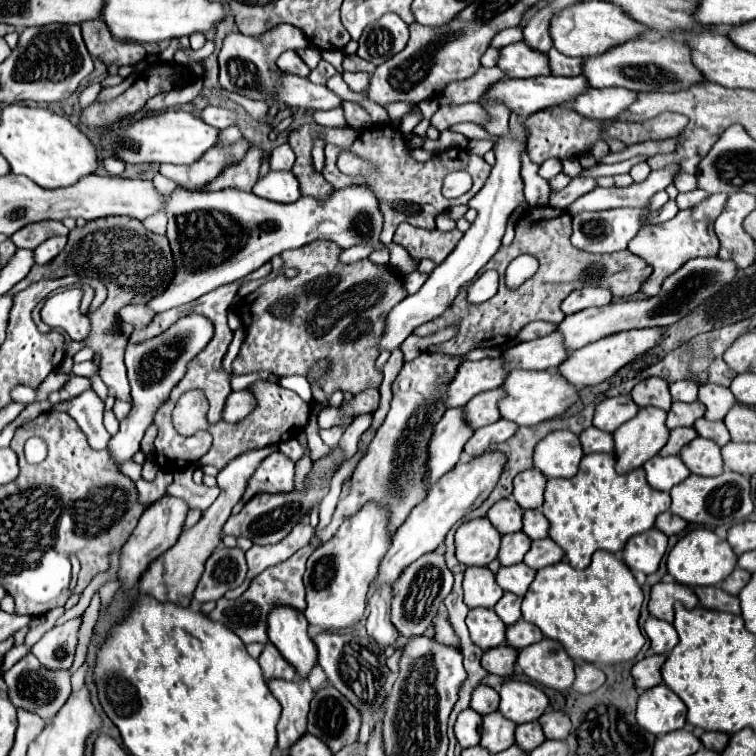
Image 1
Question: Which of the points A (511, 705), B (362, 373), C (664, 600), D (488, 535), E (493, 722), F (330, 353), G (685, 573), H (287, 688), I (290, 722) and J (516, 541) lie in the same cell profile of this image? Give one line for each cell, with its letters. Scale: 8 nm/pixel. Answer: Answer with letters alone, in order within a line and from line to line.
A
B F
C
D
E
G
H I
J

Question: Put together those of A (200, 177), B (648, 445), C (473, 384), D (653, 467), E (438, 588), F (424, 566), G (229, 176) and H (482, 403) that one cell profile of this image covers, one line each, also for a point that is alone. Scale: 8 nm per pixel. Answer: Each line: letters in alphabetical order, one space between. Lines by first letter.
A
B
C
D
E F
G
H

